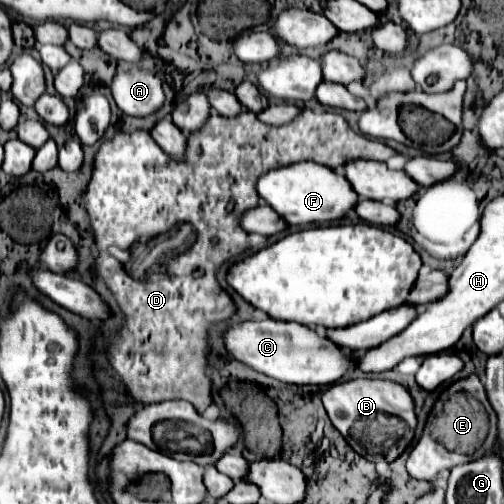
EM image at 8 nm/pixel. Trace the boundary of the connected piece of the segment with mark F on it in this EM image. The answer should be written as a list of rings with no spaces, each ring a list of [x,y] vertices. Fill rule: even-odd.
[[[298,161],[294,165],[284,165],[262,173],[256,181],[256,191],[288,225],[310,225],[340,219],[358,201],[358,195],[350,189],[344,175],[338,175],[330,167],[314,161]]]

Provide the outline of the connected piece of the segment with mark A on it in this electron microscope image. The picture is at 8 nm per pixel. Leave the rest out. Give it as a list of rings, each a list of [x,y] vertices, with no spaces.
[[[124,69],[110,83],[116,105],[134,117],[146,117],[164,103],[162,81],[148,69]]]

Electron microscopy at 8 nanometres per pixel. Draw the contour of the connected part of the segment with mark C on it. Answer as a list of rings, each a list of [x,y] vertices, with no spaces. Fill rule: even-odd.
[[[276,319],[242,321],[230,325],[224,331],[222,341],[232,361],[240,361],[250,369],[274,377],[282,383],[328,385],[344,377],[352,367],[350,357],[346,357],[346,353],[338,345],[300,323],[286,323]]]

